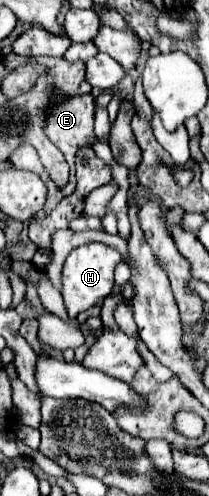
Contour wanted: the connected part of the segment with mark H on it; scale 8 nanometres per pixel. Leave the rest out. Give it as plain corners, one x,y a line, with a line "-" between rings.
89,242
83,244
79,248
75,248
63,266
63,300
65,300
65,308
69,312
71,318
75,318
79,312
99,304
105,296
111,294
113,290
113,272
117,268
117,264
123,262
121,252
117,252
115,248
101,244
101,242

